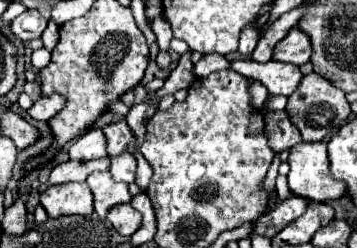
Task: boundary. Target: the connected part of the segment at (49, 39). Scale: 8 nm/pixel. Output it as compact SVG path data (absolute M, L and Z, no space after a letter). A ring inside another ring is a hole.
M49 20L41 39L43 40L43 46L49 51L52 51L57 45L57 42L59 41L59 26L57 26L53 20Z

